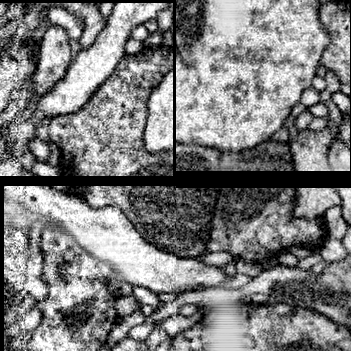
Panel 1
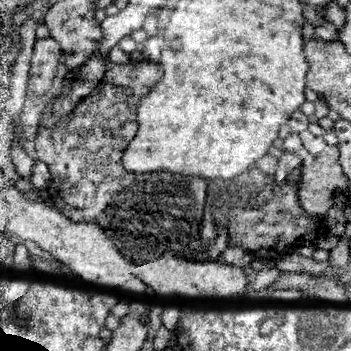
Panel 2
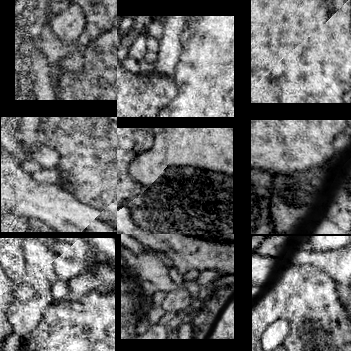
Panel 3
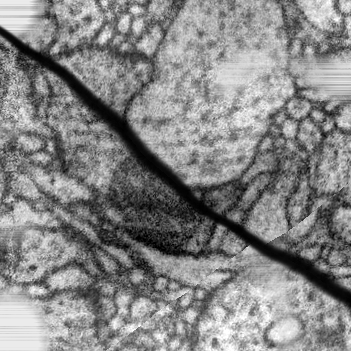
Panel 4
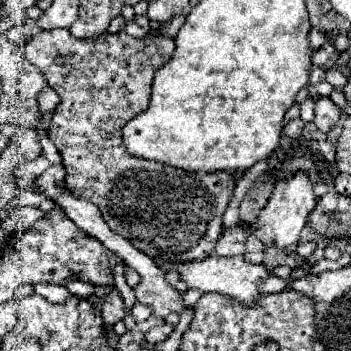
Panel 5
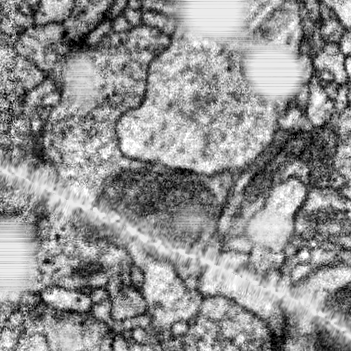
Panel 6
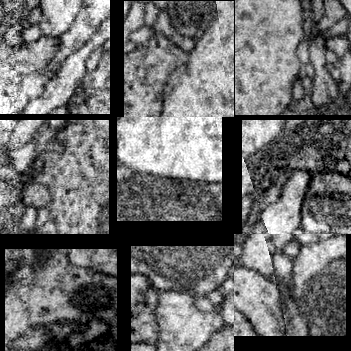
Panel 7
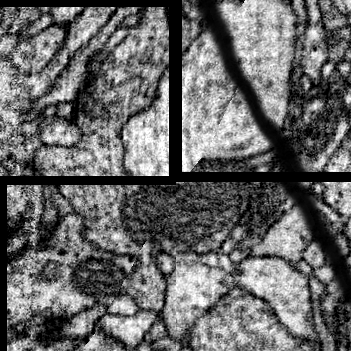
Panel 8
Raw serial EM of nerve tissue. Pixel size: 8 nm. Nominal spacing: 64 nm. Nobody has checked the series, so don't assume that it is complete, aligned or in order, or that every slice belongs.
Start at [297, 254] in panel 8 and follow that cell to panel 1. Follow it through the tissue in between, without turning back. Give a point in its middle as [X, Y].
[310, 151]

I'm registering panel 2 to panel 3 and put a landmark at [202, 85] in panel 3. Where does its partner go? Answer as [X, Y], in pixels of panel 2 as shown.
[186, 66]

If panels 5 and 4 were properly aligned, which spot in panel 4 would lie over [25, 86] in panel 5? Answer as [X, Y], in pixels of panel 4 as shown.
[21, 82]

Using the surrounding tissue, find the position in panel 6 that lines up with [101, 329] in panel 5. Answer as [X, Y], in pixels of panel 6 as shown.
[107, 331]

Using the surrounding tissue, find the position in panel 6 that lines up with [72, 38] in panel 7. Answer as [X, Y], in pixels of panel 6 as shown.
[70, 23]

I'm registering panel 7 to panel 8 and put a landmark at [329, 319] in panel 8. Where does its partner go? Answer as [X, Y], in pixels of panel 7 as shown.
[296, 302]

